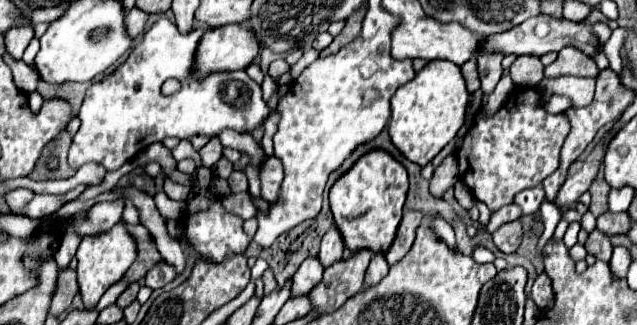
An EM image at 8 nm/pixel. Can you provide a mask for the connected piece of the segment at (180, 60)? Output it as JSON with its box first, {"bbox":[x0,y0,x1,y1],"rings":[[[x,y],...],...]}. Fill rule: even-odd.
{"bbox":[69,17,269,171],"rings":[[[161,17],[151,25],[143,41],[133,47],[127,61],[119,65],[113,75],[103,77],[87,89],[79,111],[81,127],[69,147],[69,165],[73,169],[95,161],[107,171],[115,171],[151,143],[163,141],[165,137],[213,137],[225,129],[251,133],[265,123],[269,117],[269,105],[263,99],[261,85],[245,71],[213,73],[201,83],[191,79],[191,57],[195,55],[201,35],[201,29],[181,35],[173,21]],[[169,77],[179,79],[183,89],[173,95],[163,95],[161,85]]]}

